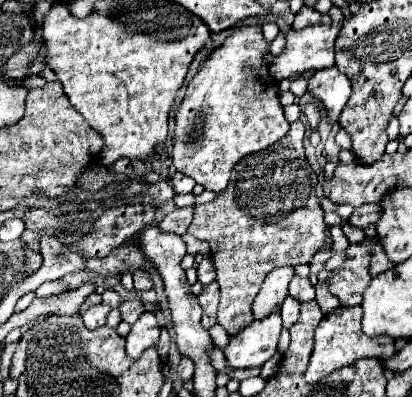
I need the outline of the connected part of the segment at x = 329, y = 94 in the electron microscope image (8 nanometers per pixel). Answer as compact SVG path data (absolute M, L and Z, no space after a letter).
M333 66L333 68L317 70L309 78L307 92L323 104L327 120L331 120L331 124L335 124L339 120L343 106L347 104L347 100L351 96L351 82L347 80L347 76L343 72L339 72Z

